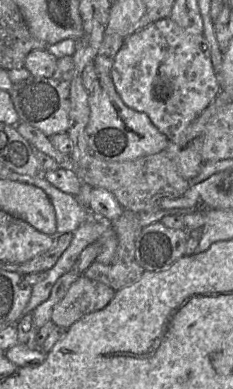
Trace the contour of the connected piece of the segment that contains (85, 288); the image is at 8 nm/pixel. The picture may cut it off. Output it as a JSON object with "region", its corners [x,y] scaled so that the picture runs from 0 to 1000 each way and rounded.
{"region":[[[352,707],[232,789],[219,823],[240,838],[296,843],[352,815],[455,789],[489,758],[481,740]]]}

